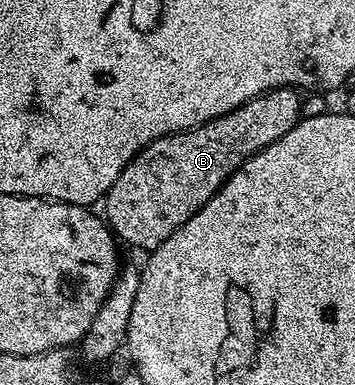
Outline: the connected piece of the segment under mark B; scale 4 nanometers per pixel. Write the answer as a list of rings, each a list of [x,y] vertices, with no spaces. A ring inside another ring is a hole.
[[[279,86],[201,126],[182,134],[167,134],[144,147],[126,164],[102,199],[102,214],[113,235],[143,252],[157,250],[220,191],[220,185],[244,161],[274,144],[274,140],[282,140],[296,126],[302,117],[301,101],[299,89]]]

